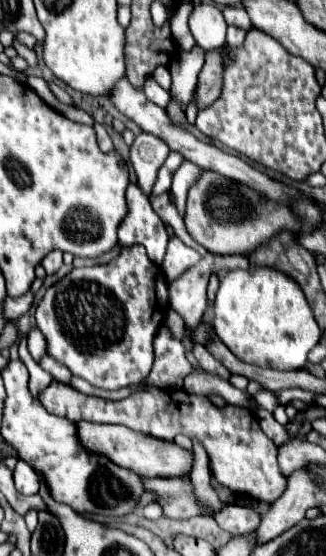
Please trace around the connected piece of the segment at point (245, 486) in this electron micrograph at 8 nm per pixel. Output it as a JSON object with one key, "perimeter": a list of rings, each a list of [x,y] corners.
{"perimeter":[[[53,381],[39,393],[39,401],[51,413],[73,423],[117,423],[163,441],[173,441],[179,433],[189,439],[197,439],[203,443],[209,455],[213,477],[219,485],[231,489],[233,493],[271,503],[287,487],[287,481],[279,473],[277,449],[273,441],[265,437],[265,433],[259,429],[257,417],[247,409],[239,409],[233,405],[215,407],[205,395],[193,395],[183,389],[147,389],[141,393],[133,393],[121,401],[107,401],[101,397],[83,395],[73,387],[57,381]]]}

